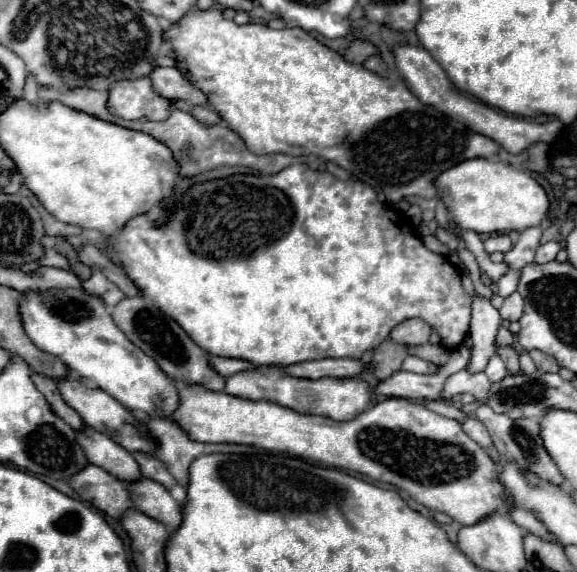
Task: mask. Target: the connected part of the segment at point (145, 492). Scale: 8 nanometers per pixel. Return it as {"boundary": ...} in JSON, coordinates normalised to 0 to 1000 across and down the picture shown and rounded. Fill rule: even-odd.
{"boundary":[[[244,837],[244,841],[224,844],[220,855],[227,862],[234,890],[289,918],[296,928],[303,928],[314,918],[317,886],[293,865],[293,858],[279,844],[262,837]]]}

